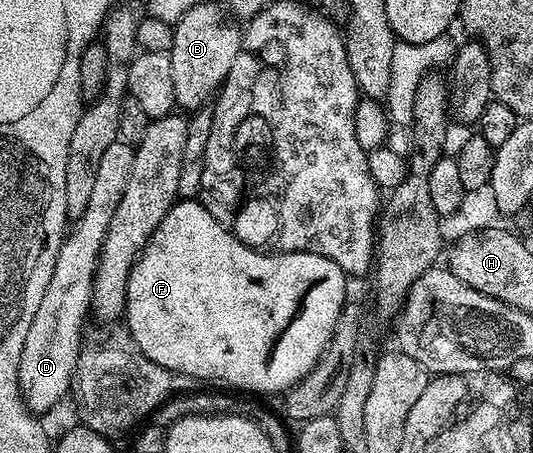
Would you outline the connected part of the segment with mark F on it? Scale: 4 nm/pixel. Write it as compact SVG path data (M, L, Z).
M180 198L172 205L172 209L166 214L166 218L162 218L162 222L158 222L154 234L148 240L148 245L144 247L142 254L136 259L136 265L130 270L130 278L128 279L128 302L124 306L123 319L125 321L128 320L128 332L132 335L133 342L131 341L131 343L134 345L135 351L141 352L146 358L150 358L150 362L158 362L158 366L166 366L166 370L190 374L202 382L208 382L208 380L221 380L222 383L229 384L232 388L241 388L241 390L244 391L241 393L244 394L252 394L248 392L277 392L277 394L283 394L287 392L289 388L293 388L303 376L310 374L314 362L318 362L322 350L330 342L330 338L334 334L334 322L338 322L338 314L343 310L346 303L346 297L344 297L344 280L346 281L346 273L343 272L338 265L334 262L330 262L330 258L322 258L313 252L278 252L269 254L260 251L258 248L246 246L232 231L226 226L222 226L222 222L218 222L218 218L214 218L214 214L210 214L210 210L206 210L206 206L201 204L199 199Z

